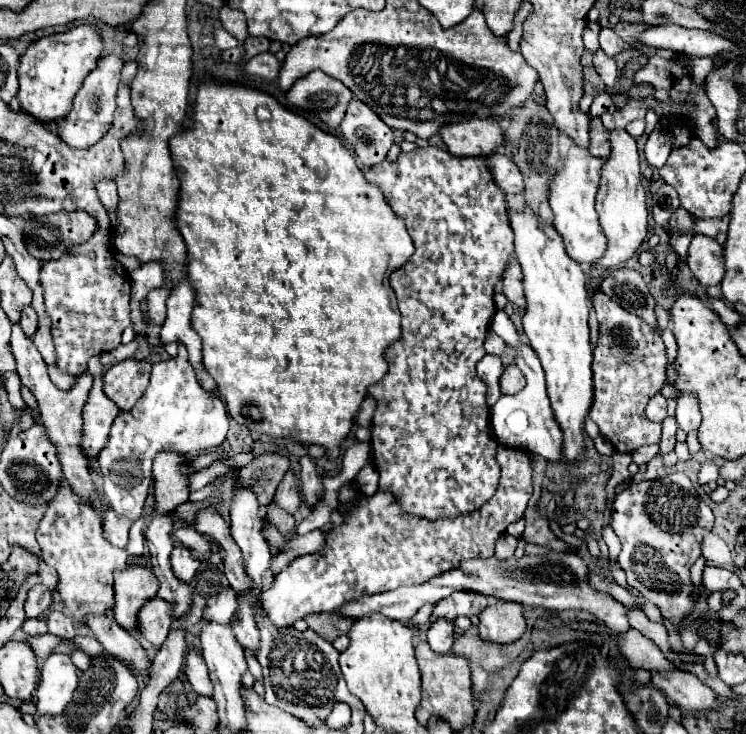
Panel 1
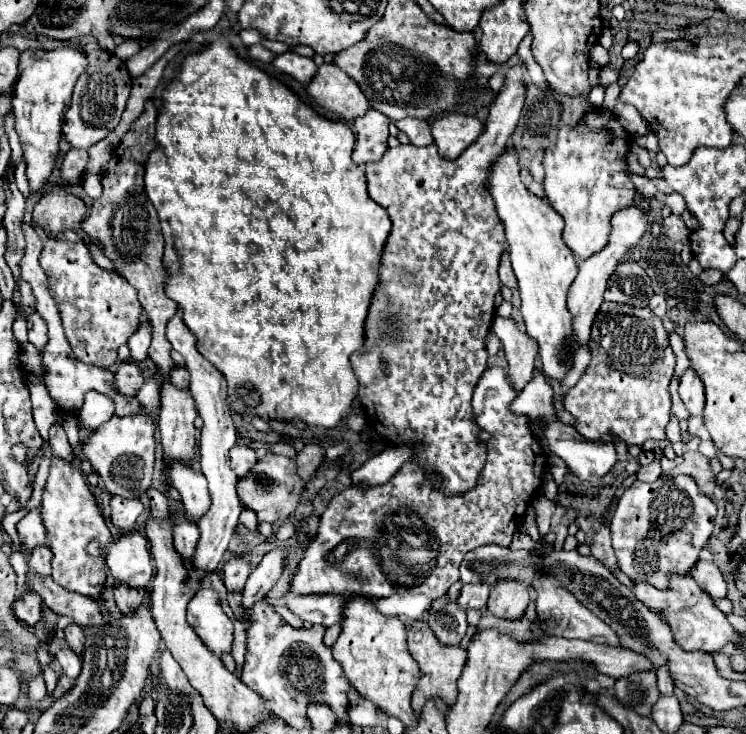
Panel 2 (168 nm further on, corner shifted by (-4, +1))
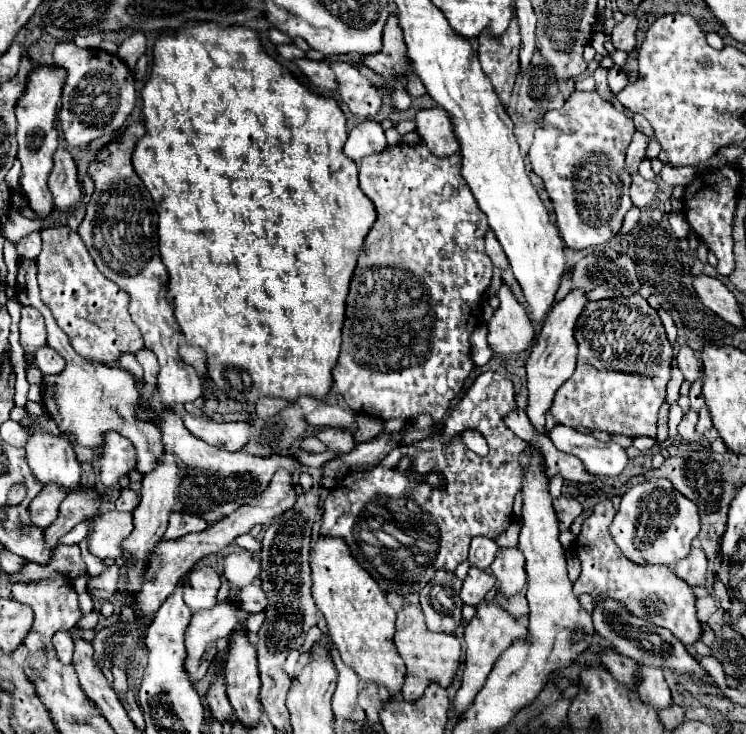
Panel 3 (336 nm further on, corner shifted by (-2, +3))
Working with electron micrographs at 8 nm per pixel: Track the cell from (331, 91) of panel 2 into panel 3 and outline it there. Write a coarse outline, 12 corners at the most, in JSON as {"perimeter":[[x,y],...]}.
{"perimeter":[[330,63],[338,93],[360,119],[376,115],[382,95],[348,63]]}

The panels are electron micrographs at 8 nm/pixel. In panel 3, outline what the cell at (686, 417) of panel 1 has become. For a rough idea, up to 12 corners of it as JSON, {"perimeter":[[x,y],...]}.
{"perimeter":[[680,345],[676,359],[684,379],[698,377],[698,357],[688,345]]}

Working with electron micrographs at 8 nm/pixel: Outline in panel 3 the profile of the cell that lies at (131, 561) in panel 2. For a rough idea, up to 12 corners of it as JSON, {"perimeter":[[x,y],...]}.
{"perimeter":[[106,511],[88,521],[88,551],[122,557],[132,513]]}

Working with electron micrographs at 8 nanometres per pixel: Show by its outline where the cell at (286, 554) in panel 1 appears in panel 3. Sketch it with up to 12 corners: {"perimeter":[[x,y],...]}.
{"perimeter":[[230,601],[192,613],[184,633],[184,669],[192,683],[218,653],[216,639],[238,627]]}

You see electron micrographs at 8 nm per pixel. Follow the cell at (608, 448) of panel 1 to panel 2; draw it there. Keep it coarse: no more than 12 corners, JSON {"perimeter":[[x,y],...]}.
{"perimeter":[[542,369],[510,403],[534,435],[584,481],[616,463],[612,443],[588,441],[556,417]]}

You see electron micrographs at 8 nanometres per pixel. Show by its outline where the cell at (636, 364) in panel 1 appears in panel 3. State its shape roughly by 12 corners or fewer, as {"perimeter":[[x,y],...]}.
{"perimeter":[[640,293],[586,303],[550,413],[656,437],[672,345]]}

